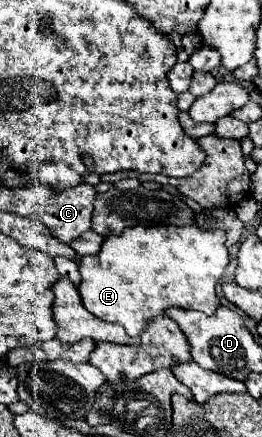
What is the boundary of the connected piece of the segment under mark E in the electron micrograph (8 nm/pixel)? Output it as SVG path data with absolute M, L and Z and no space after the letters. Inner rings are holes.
M133 226L119 236L107 234L95 256L81 258L79 294L93 316L117 322L129 336L139 336L151 316L173 306L215 314L219 308L215 284L227 264L225 232L207 232L195 226Z

